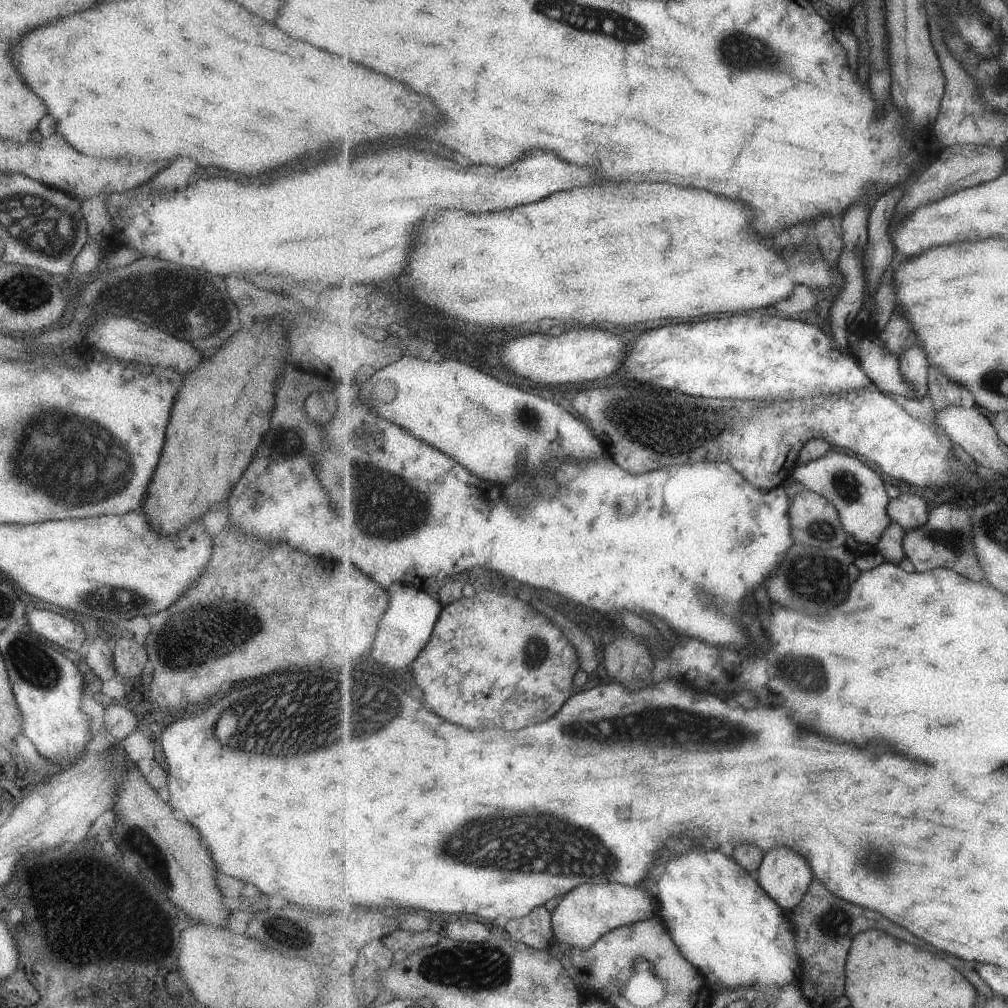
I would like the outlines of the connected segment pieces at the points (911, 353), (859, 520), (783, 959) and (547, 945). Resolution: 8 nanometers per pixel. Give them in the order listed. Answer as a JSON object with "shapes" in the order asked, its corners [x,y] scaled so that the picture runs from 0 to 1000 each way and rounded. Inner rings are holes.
{"shapes":[[[[913,339],[904,345],[900,345],[893,355],[894,369],[898,373],[898,377],[906,383],[908,393],[910,395],[918,395],[921,393],[923,361],[922,353],[918,351],[918,347],[914,347]]],[[[822,447],[820,452],[795,460],[787,470],[789,477],[799,485],[817,492],[832,508],[838,528],[841,528],[841,541],[850,550],[868,548],[877,528],[885,519],[882,512],[882,500],[885,497],[880,490],[873,468],[864,464],[863,459],[852,456],[850,452],[836,448]]],[[[699,841],[666,849],[660,857],[660,867],[656,869],[652,880],[654,908],[660,913],[661,921],[664,921],[668,933],[672,933],[676,944],[691,960],[695,960],[695,964],[699,964],[705,976],[713,976],[714,981],[719,978],[741,980],[759,976],[767,982],[769,978],[785,974],[789,966],[793,970],[796,959],[792,952],[789,919],[782,911],[781,905],[727,849],[723,851],[715,843]]],[[[541,898],[531,901],[524,909],[511,911],[502,917],[501,923],[509,934],[517,934],[518,937],[535,943],[547,942],[551,935],[550,920],[547,918],[548,907]]]]}

